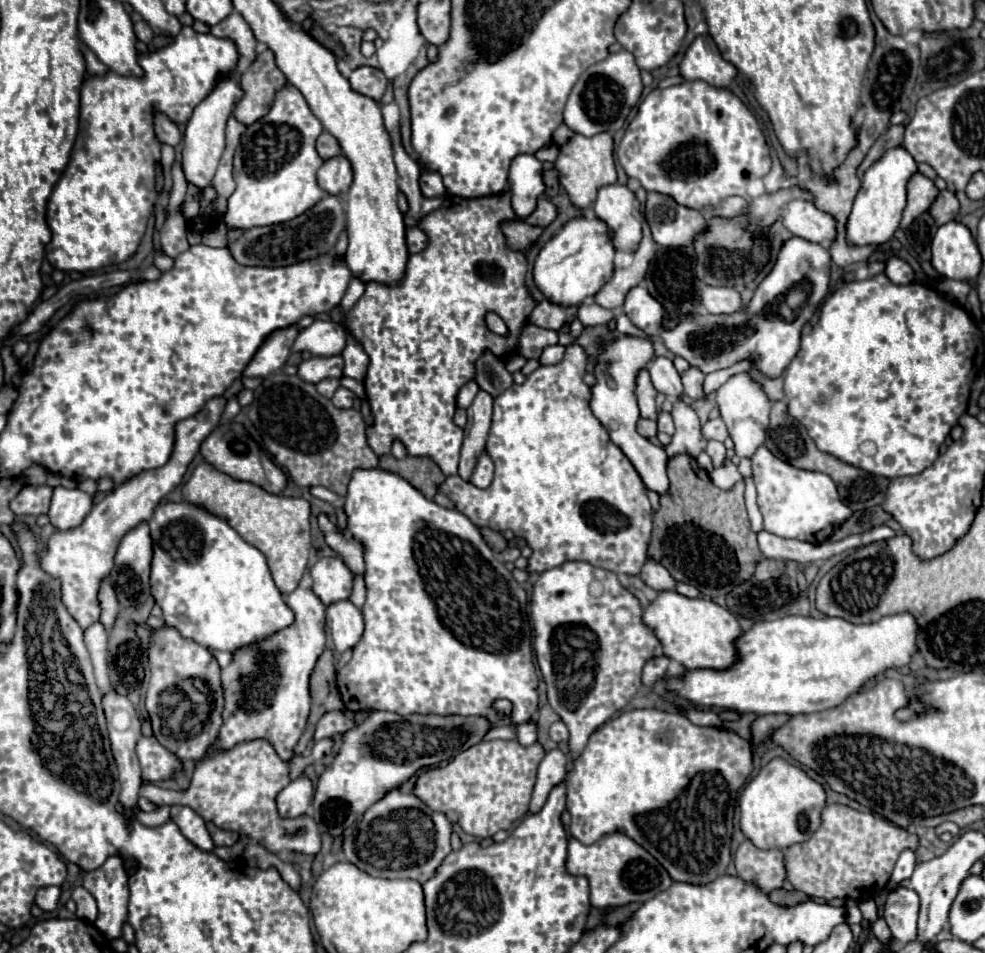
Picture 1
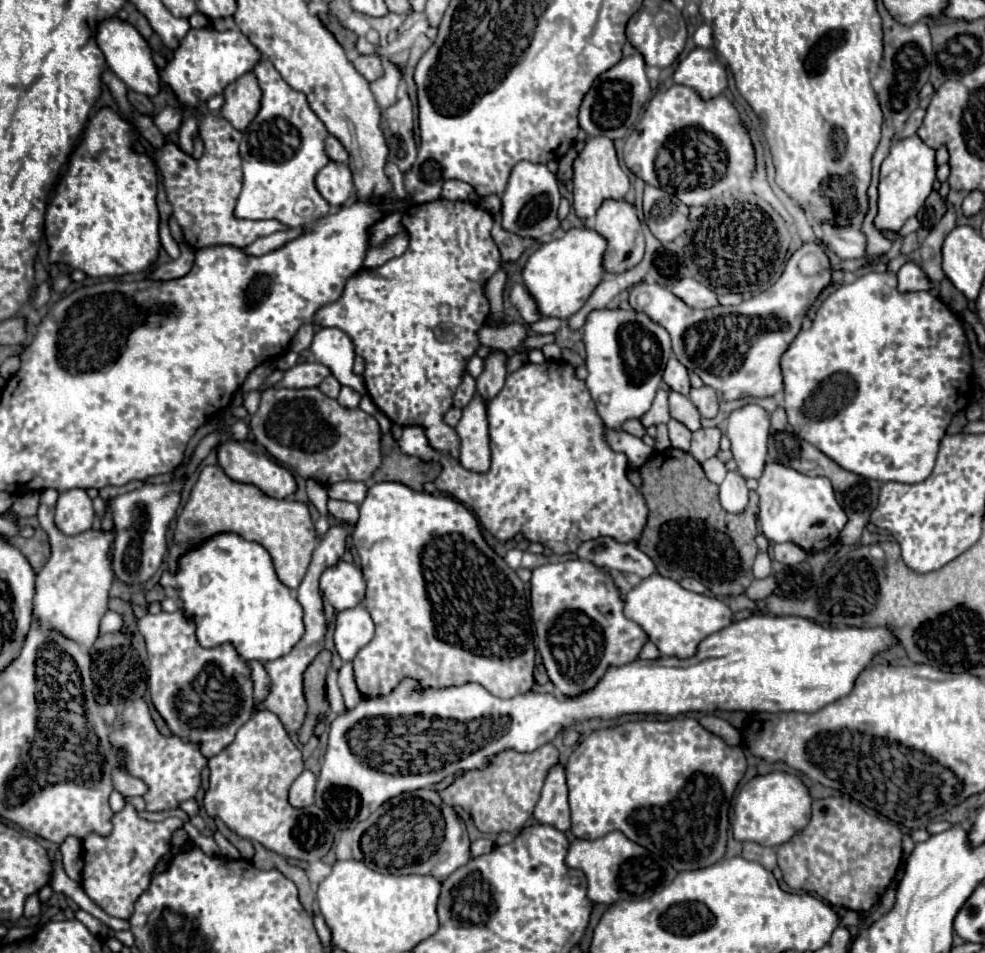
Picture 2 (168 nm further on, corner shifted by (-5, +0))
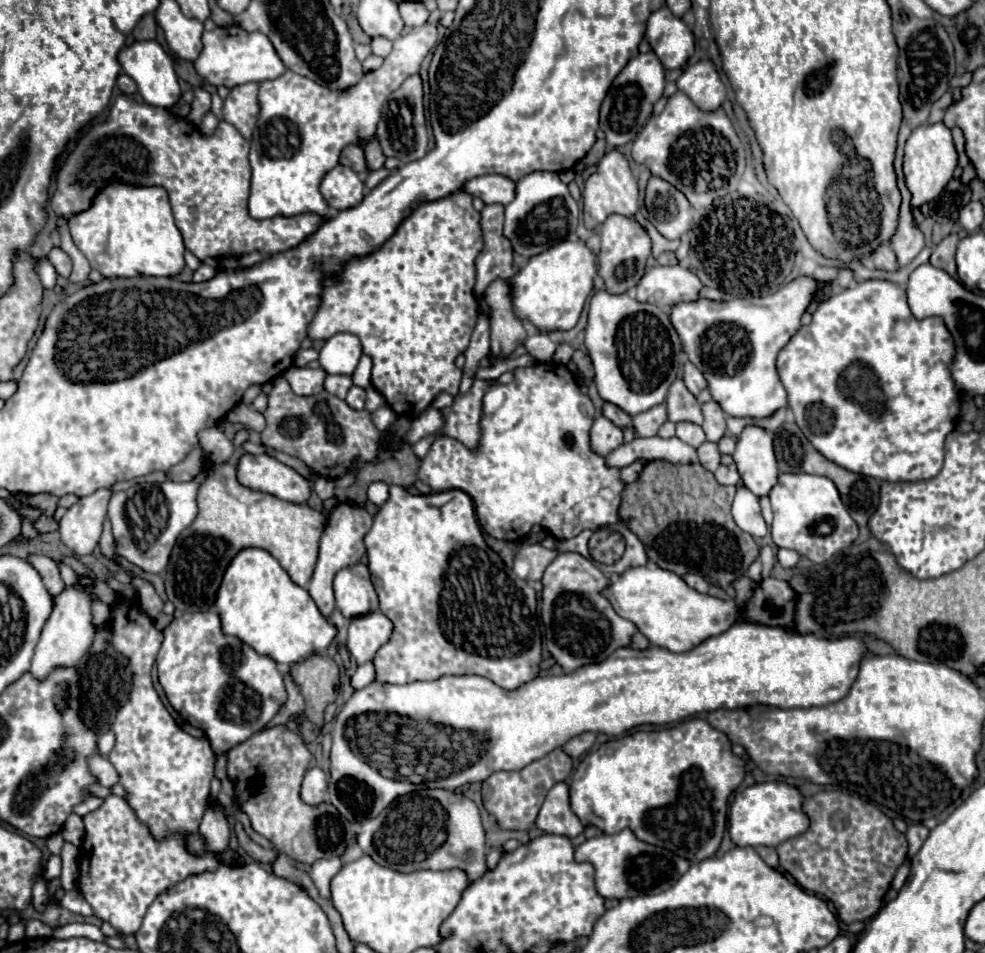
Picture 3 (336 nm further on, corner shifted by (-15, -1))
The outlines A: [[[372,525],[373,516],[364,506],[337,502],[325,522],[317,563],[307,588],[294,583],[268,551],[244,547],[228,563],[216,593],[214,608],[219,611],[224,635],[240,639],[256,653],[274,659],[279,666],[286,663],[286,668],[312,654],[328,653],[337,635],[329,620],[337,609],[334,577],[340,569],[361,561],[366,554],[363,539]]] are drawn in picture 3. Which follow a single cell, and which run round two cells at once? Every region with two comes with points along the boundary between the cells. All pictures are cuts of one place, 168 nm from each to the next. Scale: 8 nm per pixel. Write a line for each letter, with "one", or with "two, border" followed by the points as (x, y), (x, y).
A: two, border (307, 588), (307, 593), (317, 608), (328, 618)

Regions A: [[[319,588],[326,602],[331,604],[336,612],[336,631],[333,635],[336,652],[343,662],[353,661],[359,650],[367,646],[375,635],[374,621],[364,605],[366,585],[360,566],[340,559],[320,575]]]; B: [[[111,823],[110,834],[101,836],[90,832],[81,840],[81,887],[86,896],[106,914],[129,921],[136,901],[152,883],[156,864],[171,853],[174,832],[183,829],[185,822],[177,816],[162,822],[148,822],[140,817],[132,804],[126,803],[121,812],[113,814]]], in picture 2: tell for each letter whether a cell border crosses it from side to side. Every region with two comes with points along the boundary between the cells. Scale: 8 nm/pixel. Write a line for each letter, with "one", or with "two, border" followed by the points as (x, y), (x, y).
A: two, border (363, 603), (360, 602), (353, 607), (336, 613)
B: one

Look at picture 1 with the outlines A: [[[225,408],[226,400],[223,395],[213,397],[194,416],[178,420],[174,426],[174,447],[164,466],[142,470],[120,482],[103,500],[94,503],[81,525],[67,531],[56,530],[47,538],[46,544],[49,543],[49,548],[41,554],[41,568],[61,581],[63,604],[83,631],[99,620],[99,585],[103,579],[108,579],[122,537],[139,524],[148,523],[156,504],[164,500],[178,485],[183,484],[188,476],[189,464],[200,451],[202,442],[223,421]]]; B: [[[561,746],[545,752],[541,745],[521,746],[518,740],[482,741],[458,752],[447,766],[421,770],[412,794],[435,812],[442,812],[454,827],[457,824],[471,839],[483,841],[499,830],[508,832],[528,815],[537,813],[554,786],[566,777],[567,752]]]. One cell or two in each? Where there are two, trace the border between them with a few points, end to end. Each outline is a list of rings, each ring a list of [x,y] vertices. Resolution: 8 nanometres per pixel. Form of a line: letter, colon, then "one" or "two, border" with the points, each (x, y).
A: one
B: two, border (546, 753), (540, 759), (537, 767), (534, 786), (528, 803), (528, 812)

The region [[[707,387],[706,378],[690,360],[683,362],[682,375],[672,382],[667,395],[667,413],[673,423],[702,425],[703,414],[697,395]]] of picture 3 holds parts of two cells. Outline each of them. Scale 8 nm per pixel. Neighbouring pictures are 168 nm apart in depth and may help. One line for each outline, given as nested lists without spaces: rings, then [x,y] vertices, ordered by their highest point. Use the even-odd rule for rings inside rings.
[[[690,360],[683,362],[682,375],[680,378],[683,379],[683,383],[686,384],[689,393],[697,396],[703,389],[707,387],[706,378],[704,375],[695,367]]]
[[[680,377],[672,382],[667,395],[667,413],[673,423],[689,422],[702,425],[703,414],[697,396],[689,393],[686,384]]]

